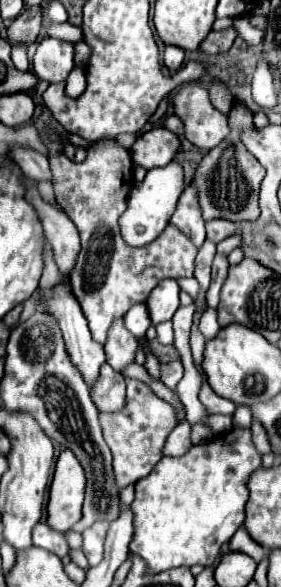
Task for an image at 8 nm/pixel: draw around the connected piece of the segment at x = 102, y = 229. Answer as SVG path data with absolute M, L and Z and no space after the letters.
M105 136L87 148L87 158L83 162L71 162L63 154L51 156L49 162L57 202L65 208L81 236L81 254L69 276L71 286L89 322L93 338L105 344L107 330L115 316L125 314L133 304L145 302L147 294L151 294L163 278L193 276L197 248L171 222L149 246L133 248L125 244L119 232L119 216L127 210L127 198L133 188L133 162L129 148L121 146L113 136Z

